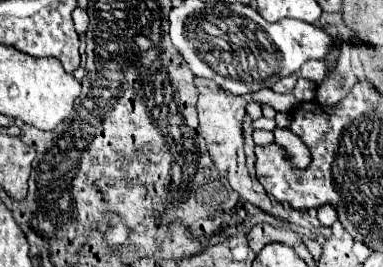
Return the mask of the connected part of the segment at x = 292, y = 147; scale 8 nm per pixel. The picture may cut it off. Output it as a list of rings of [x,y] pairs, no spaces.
[[[277,127],[273,133],[275,133],[275,143],[287,153],[291,165],[295,169],[301,169],[301,171],[307,169],[309,163],[311,163],[311,153],[309,153],[307,145],[289,129],[279,129]]]

